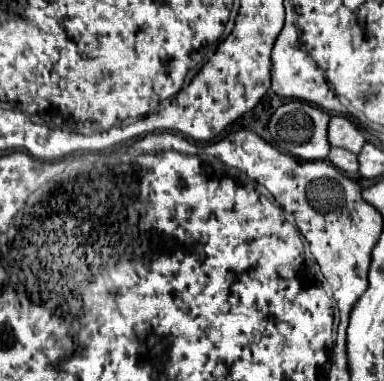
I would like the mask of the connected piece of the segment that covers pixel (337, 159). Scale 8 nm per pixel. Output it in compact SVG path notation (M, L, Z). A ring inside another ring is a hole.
M332 148L328 154L328 162L344 172L348 172L350 176L358 174L358 158L356 154L344 150L344 148Z

